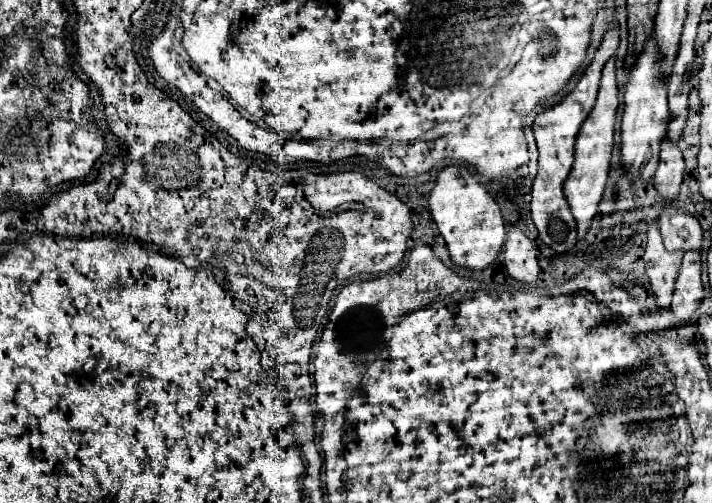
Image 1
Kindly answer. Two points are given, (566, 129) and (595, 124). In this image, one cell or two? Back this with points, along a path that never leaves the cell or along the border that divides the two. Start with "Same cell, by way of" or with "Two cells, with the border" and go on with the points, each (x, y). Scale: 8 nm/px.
Two cells, with the border (564, 184), (573, 167), (574, 145), (577, 134), (595, 105), (600, 86), (600, 77), (603, 71)

